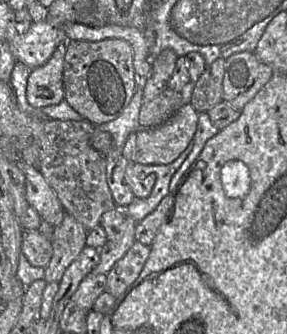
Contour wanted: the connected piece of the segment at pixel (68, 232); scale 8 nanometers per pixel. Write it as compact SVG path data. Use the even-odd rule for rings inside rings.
M65 213L60 225L53 228L53 254L44 269L47 283L59 283L69 265L78 257L86 246L87 231L74 217Z

